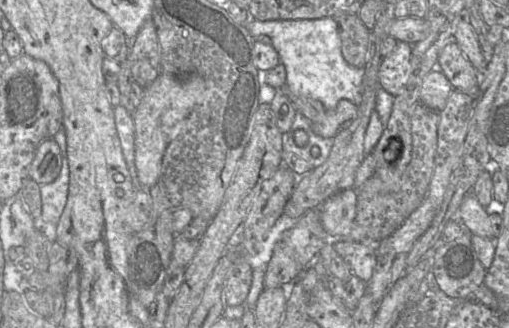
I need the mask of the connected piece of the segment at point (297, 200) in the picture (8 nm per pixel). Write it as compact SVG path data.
M364 102L356 106L358 107L356 119L334 137L332 149L326 161L322 165L312 168L307 174L298 177L285 204L283 214L299 219L309 209L318 209L330 196L354 187L356 171L365 158L364 139L372 113L370 108L365 108Z

